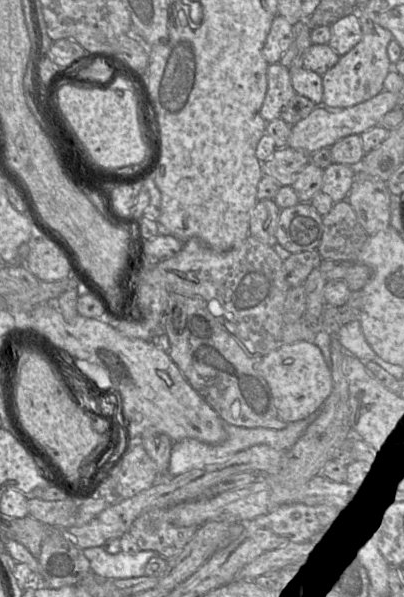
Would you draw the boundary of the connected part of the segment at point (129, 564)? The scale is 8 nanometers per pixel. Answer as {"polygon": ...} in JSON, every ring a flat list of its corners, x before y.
{"polygon":[[91,547,83,550,89,560,91,571,108,579,126,579,145,576,147,563,160,556,156,551,140,550,135,554,120,551,107,553,103,547]]}

